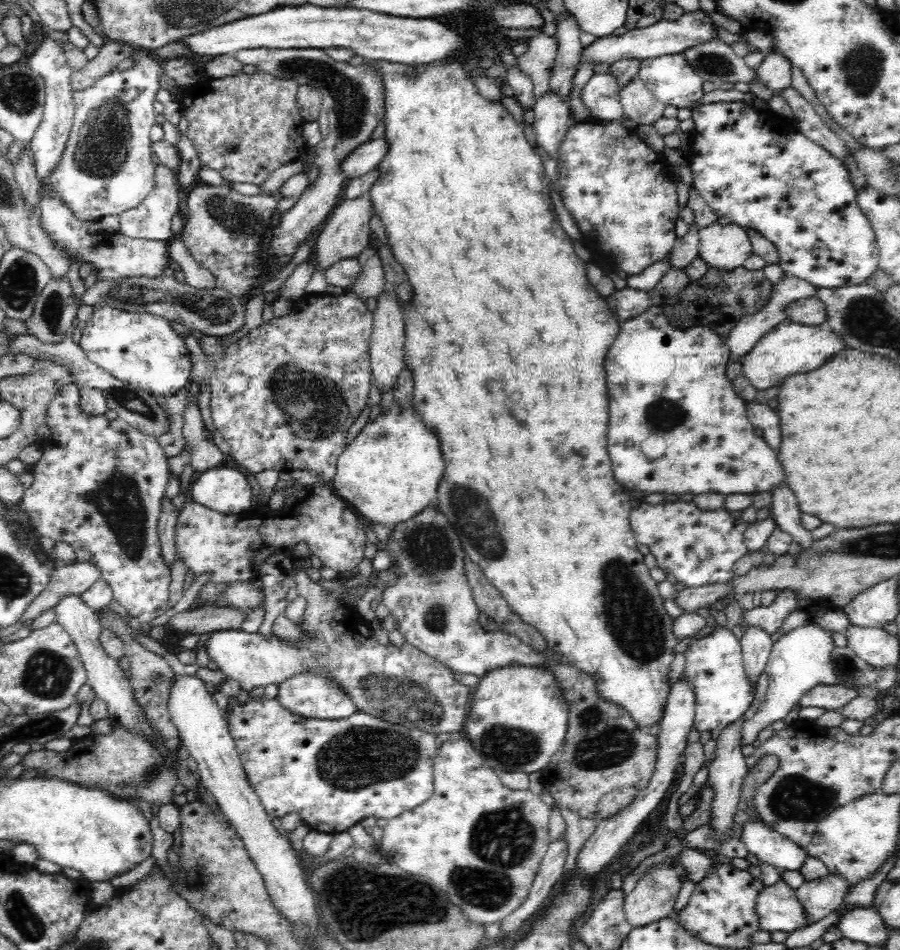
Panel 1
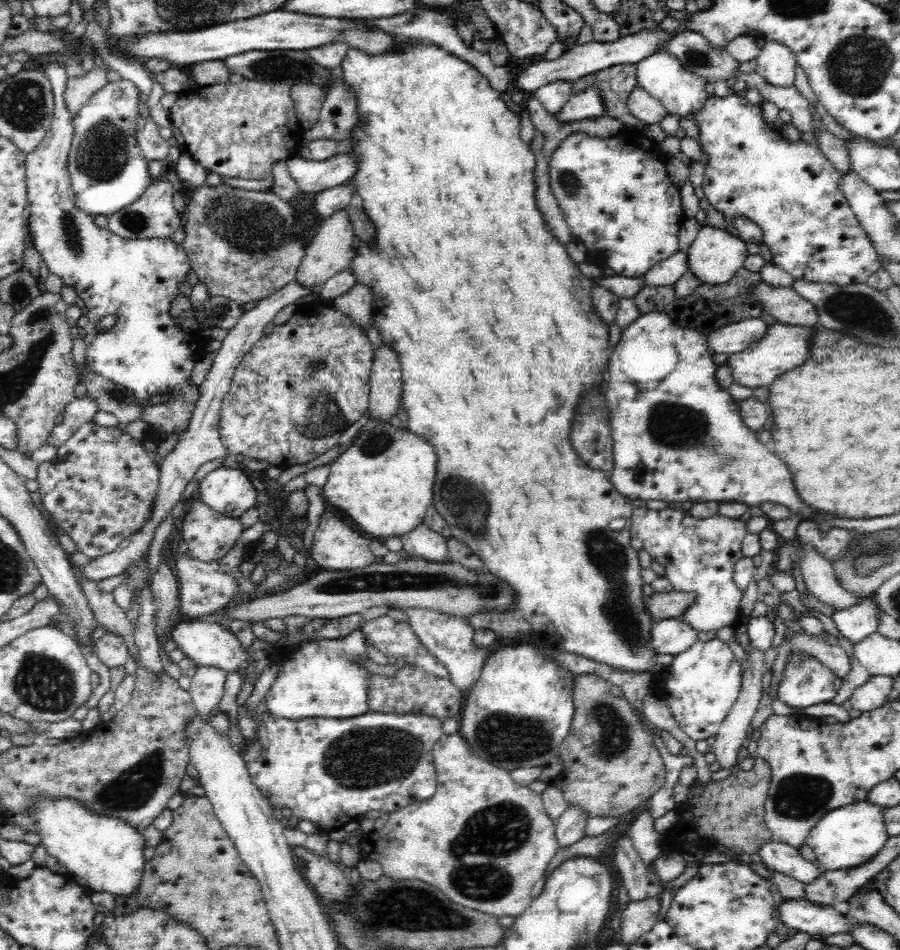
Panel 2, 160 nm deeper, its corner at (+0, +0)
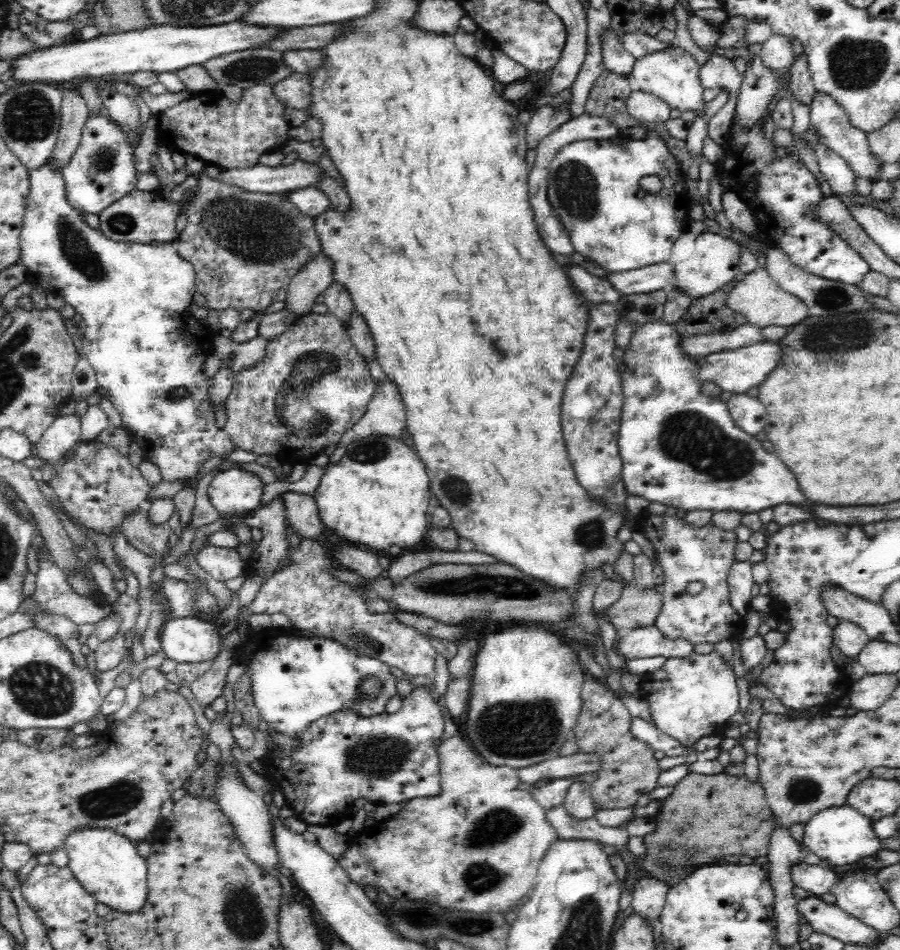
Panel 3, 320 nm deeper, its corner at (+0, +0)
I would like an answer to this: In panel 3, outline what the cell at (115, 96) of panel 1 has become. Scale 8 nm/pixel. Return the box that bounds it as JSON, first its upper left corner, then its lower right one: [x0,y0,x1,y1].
[62,108,136,214]

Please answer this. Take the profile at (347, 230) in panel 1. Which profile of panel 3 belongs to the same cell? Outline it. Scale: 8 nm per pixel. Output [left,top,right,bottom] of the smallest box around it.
[283,252,334,316]

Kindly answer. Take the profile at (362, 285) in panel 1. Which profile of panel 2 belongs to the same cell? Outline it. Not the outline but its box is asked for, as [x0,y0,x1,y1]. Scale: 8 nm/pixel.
[331,285,372,334]

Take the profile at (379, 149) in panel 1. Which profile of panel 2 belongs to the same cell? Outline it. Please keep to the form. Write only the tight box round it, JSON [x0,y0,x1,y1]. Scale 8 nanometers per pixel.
[286,153,356,192]

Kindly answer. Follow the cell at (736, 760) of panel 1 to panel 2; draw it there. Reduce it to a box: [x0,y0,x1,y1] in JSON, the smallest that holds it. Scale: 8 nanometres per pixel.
[709,649,764,768]

